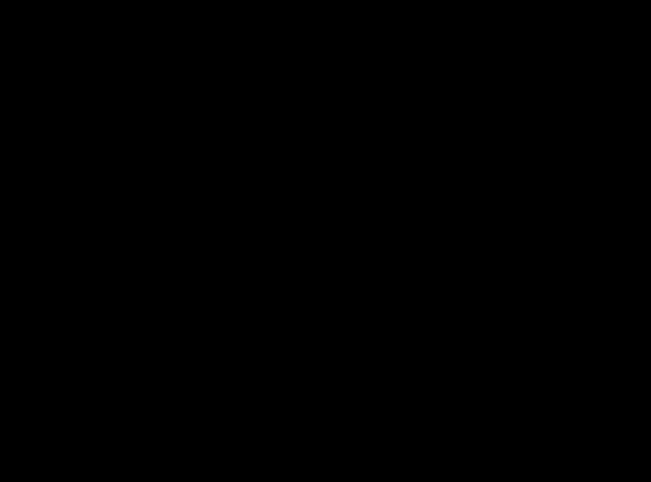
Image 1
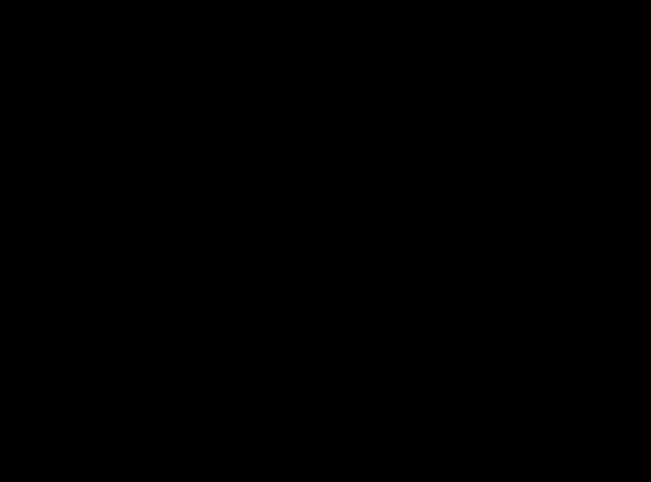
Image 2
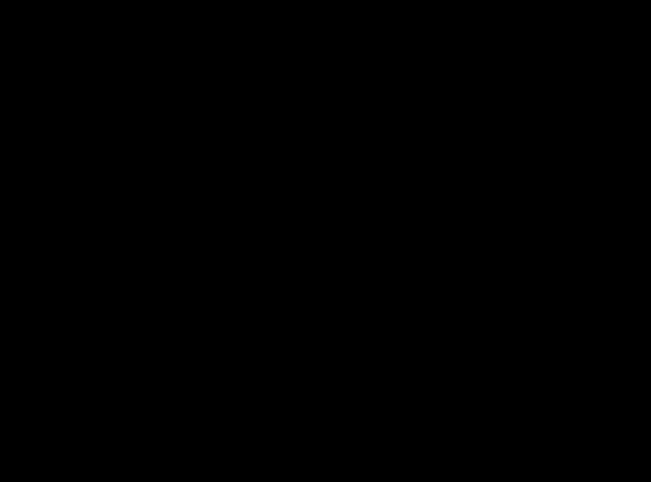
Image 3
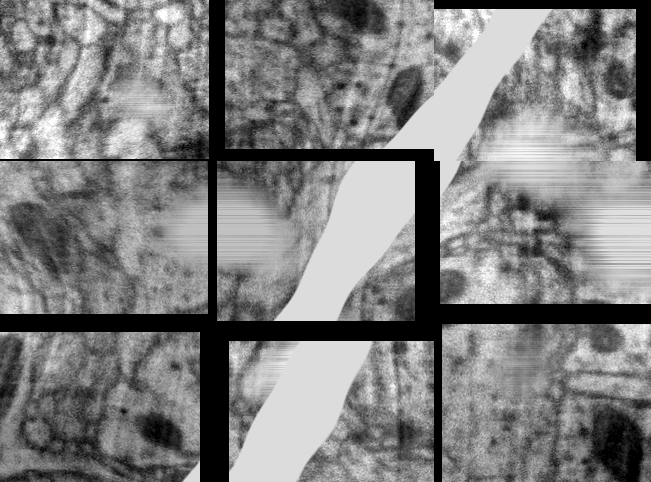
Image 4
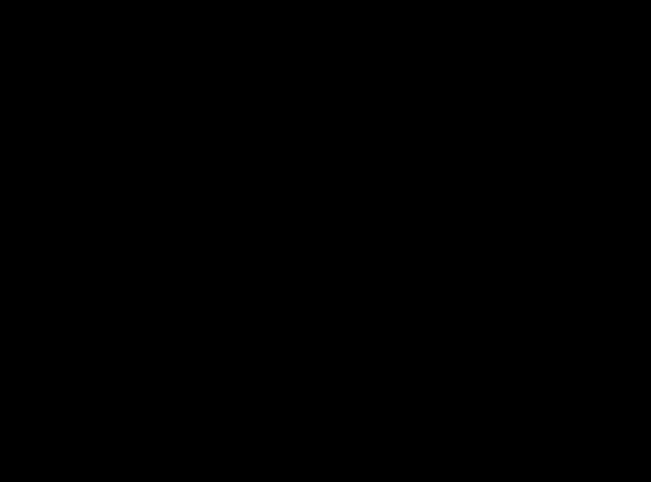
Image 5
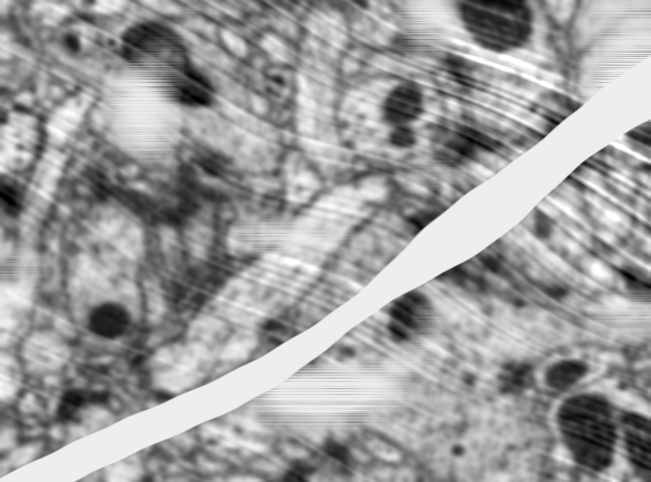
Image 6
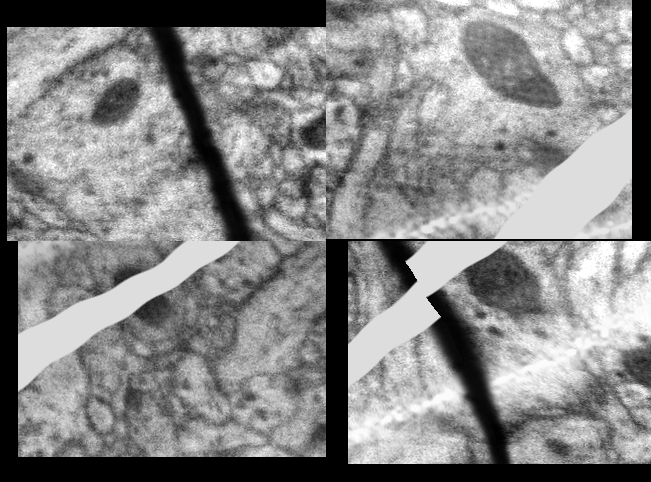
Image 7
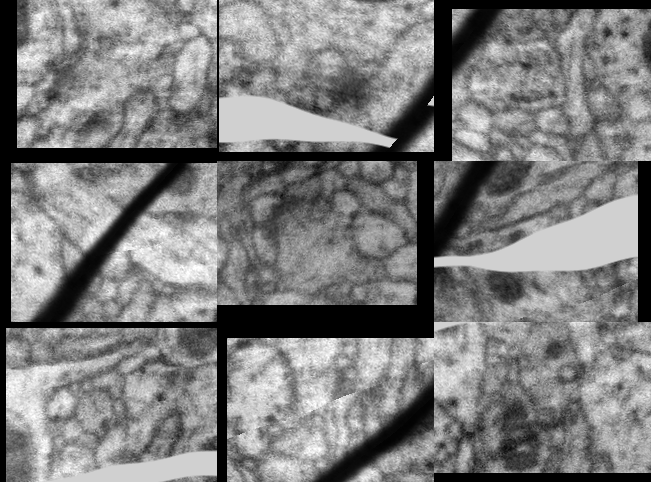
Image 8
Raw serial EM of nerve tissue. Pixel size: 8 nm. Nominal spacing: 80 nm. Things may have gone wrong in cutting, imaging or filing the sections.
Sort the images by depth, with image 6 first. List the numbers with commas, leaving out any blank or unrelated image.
6, 7, 8, 4

